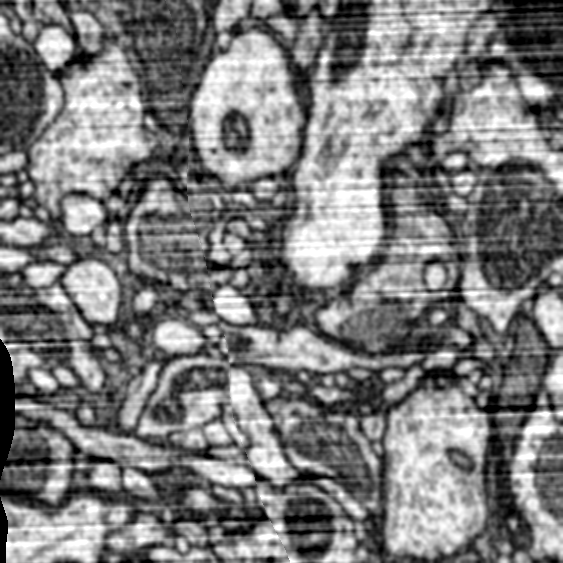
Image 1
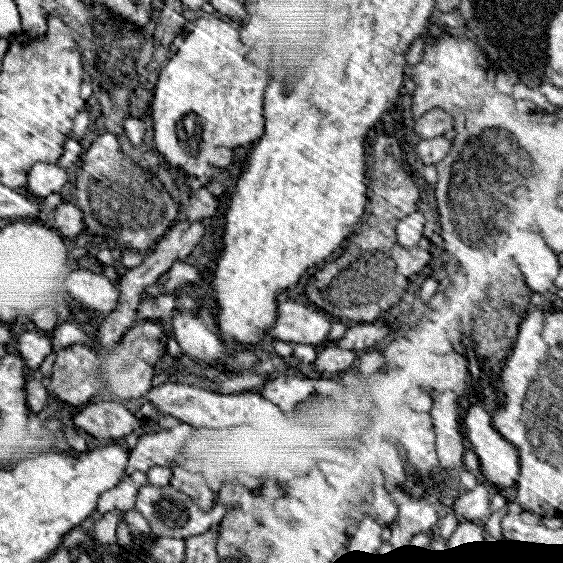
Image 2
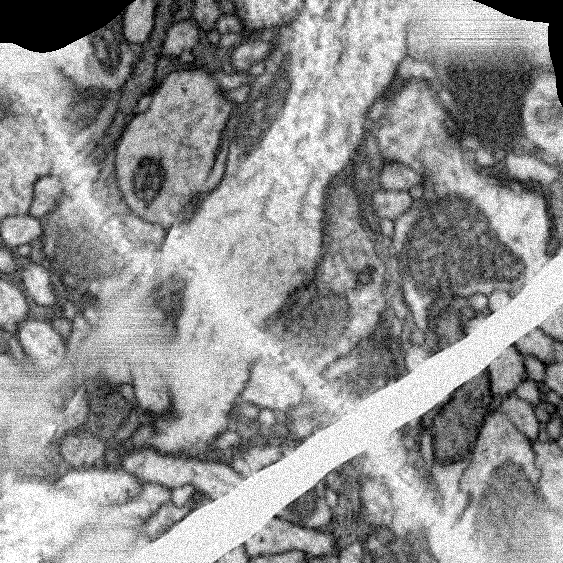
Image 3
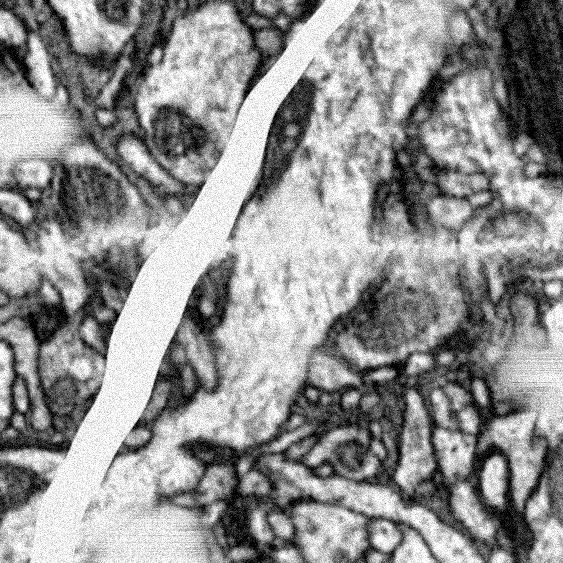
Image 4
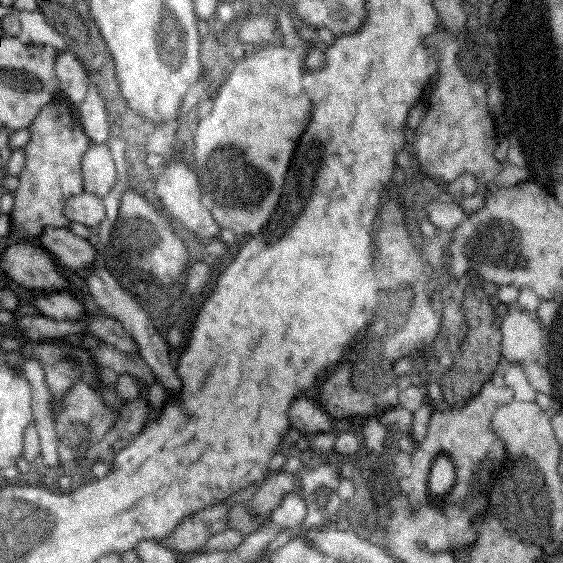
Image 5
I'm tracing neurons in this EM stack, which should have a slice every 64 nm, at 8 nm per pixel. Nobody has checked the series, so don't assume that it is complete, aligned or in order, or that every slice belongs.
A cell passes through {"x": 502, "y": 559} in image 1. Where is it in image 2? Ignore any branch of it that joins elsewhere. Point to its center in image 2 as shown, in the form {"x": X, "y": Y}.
{"x": 492, "y": 527}

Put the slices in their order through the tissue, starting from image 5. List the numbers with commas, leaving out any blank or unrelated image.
5, 4, 3, 2, 1

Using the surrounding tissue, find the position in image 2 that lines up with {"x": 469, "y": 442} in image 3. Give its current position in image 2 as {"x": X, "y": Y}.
{"x": 510, "y": 337}

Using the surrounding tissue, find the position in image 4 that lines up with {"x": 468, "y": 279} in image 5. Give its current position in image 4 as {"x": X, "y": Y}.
{"x": 511, "y": 269}

